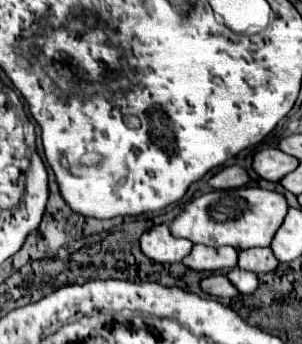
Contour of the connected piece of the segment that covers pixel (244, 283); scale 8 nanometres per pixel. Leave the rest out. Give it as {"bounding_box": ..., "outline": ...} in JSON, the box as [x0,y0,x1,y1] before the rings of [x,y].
{"bounding_box":[226,269,258,295],"outline":[[[232,269],[226,273],[228,279],[232,279],[232,285],[242,293],[242,295],[250,295],[252,291],[258,289],[258,277],[250,271],[242,271],[242,269]]]}

